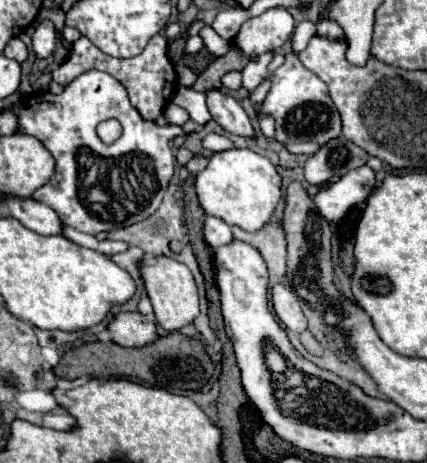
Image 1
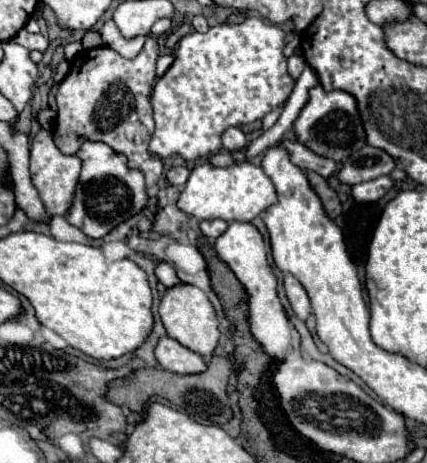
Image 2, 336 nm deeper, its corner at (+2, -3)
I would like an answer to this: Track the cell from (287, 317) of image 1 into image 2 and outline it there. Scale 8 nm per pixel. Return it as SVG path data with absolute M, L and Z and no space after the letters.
M284 275L284 291L286 291L286 297L288 297L294 313L298 315L298 319L306 321L310 315L310 301L308 301L304 287L300 285L300 281L294 275Z

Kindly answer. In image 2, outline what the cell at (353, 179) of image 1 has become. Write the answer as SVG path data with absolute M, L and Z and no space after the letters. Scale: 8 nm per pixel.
M376 177L368 183L358 183L352 187L352 197L360 203L374 203L380 197L384 197L384 193L392 187L392 179L390 177Z

